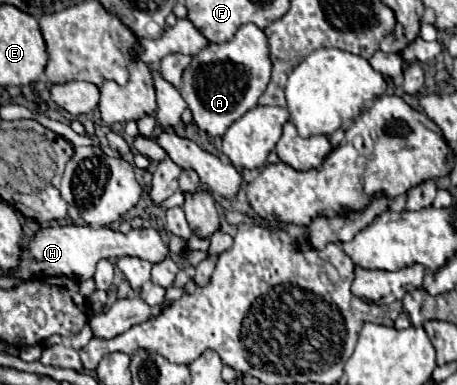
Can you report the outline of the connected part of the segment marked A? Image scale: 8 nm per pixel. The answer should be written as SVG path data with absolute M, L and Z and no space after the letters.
M245 24L235 32L233 40L225 44L209 44L205 50L193 56L189 68L183 72L183 86L179 92L193 112L195 124L215 142L235 120L257 106L259 96L269 84L269 76L271 60L267 38L255 24Z

